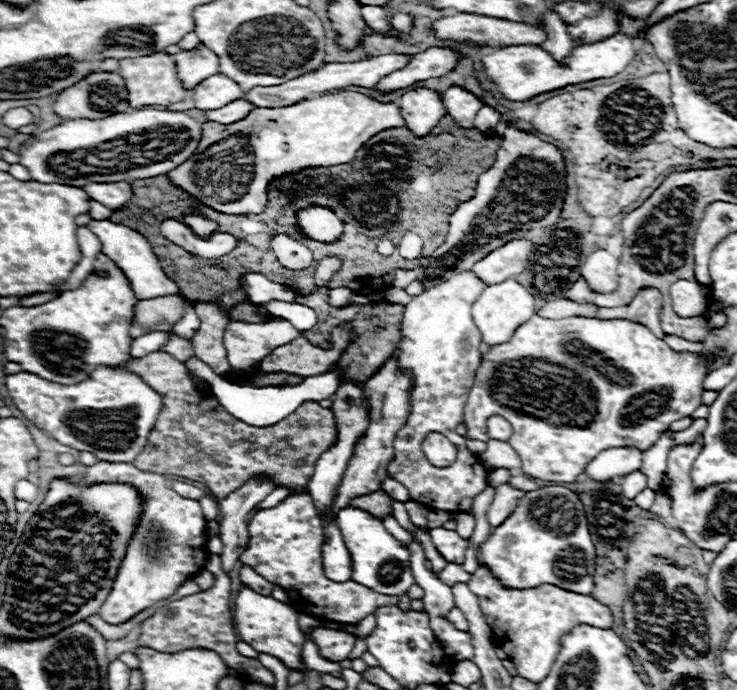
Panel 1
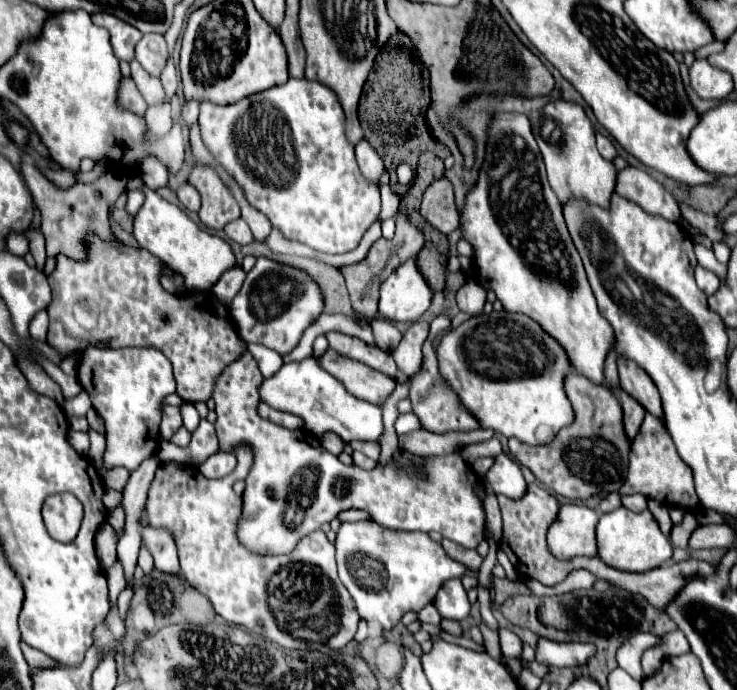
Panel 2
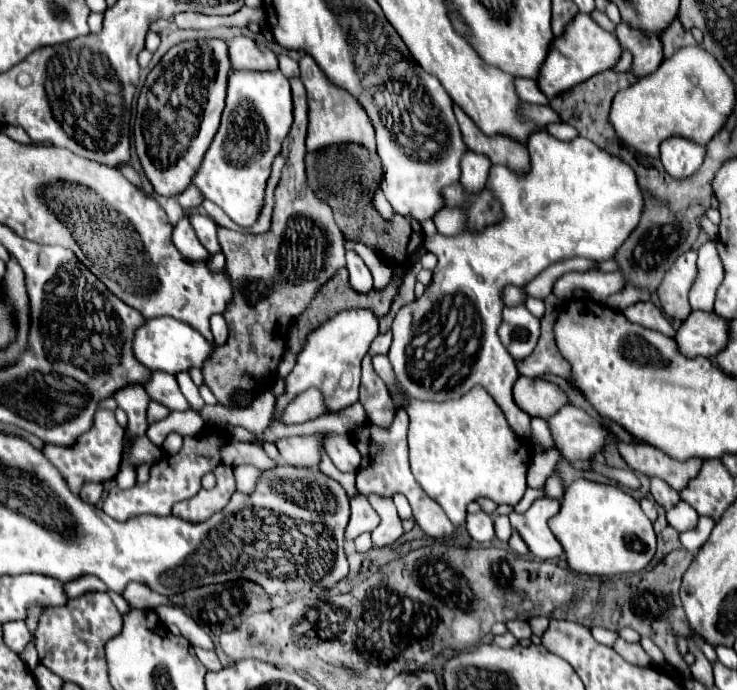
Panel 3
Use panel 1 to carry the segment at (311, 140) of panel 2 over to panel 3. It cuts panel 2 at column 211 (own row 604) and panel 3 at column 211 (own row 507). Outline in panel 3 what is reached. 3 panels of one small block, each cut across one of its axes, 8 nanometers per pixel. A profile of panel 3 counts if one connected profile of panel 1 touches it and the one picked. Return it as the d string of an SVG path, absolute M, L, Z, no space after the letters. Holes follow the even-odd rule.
M232 70L228 76L226 108L222 112L222 124L214 136L198 174L194 176L194 186L200 188L204 198L216 202L236 224L252 226L264 204L264 186L270 176L270 164L274 156L280 154L284 136L292 126L292 96L290 82L280 70L274 72L240 72Z

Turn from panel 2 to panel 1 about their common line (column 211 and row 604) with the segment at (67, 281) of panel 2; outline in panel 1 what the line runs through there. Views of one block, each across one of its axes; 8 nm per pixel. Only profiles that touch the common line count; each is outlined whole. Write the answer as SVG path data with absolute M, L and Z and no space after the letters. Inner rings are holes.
M292 492L280 504L264 510L256 510L248 522L248 546L240 554L240 562L252 566L272 584L278 584L288 592L290 604L300 614L314 618L326 618L342 624L358 624L368 614L382 606L398 604L398 596L386 596L372 592L356 582L332 582L322 570L322 544L324 524L314 500L308 492Z

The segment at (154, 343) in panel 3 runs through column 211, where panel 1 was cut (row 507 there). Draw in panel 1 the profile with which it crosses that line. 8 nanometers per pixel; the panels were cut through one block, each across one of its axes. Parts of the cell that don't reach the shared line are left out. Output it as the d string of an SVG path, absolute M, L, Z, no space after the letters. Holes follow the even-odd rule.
M346 506L338 512L336 524L344 536L348 552L352 556L352 580L372 588L374 592L388 596L402 596L414 584L414 576L410 572L410 552L408 548L396 540L380 522L380 518L364 512L360 508Z

